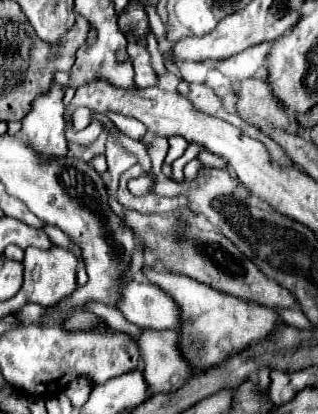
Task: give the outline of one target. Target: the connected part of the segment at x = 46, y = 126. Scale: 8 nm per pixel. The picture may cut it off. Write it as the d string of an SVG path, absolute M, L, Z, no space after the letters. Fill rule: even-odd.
M52 82L50 88L34 98L30 112L22 120L22 134L28 144L44 156L64 156L64 86Z

